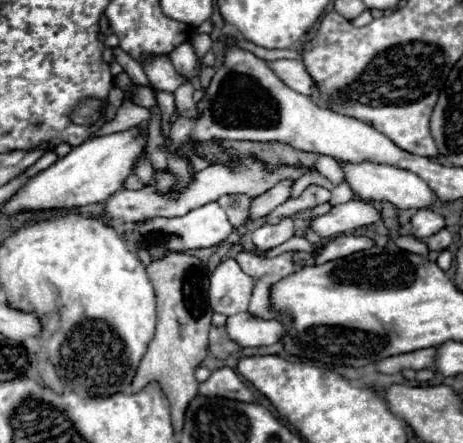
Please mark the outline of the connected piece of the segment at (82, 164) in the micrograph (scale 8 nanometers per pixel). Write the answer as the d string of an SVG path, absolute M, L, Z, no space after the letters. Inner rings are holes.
M139 128L89 138L81 146L71 148L71 152L59 158L53 166L29 178L5 204L1 204L1 212L5 216L17 216L19 212L73 210L87 204L105 202L111 194L115 194L123 186L125 178L131 174L137 158L141 156L145 144L147 136L141 134Z

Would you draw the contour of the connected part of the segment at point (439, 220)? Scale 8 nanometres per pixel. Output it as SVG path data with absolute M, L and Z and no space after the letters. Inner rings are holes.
M421 208L411 216L411 226L417 238L429 238L445 228L445 218L431 208Z

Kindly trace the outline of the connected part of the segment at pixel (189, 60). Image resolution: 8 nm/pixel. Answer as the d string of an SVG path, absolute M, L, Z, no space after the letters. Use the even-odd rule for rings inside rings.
M183 42L181 46L177 46L171 54L169 54L175 70L179 74L183 74L185 78L191 78L195 74L197 68L197 56L193 52L193 46L189 42Z

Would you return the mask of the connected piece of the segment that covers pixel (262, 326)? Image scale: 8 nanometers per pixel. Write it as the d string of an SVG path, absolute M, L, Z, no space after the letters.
M241 312L227 318L225 330L229 340L235 344L243 348L255 348L275 344L283 336L285 324L281 320L259 320L249 312Z

